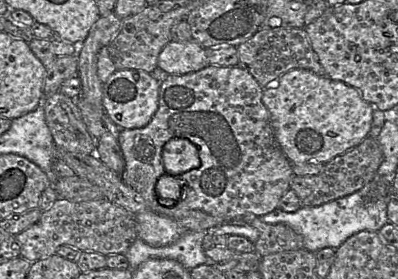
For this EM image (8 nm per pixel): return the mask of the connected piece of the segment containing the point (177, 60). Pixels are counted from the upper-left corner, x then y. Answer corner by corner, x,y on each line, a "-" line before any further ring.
193,39
187,42
170,41
160,52
157,66
169,75
199,71
209,65
205,48

